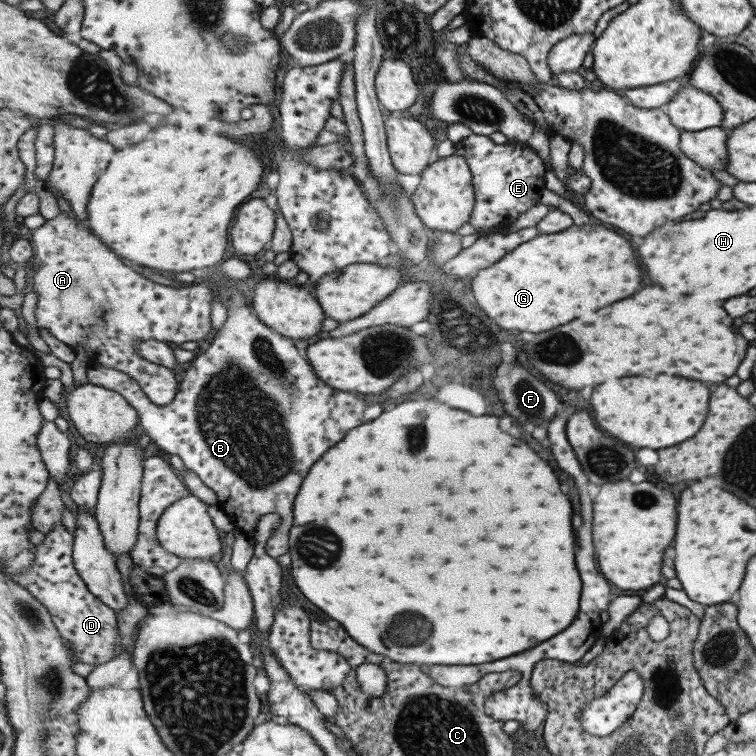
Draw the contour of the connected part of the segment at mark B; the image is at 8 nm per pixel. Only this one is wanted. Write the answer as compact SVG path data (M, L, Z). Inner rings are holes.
M231 285L231 288L233 290L229 292L231 296L227 304L229 318L225 328L217 330L209 348L199 352L191 366L185 370L179 392L171 404L153 404L138 388L134 378L103 364L89 361L87 377L91 383L119 391L139 411L143 433L164 452L178 455L184 466L196 473L216 493L217 504L236 528L253 537L257 534L261 516L273 513L281 515L281 526L273 532L265 546L273 558L279 558L291 550L289 534L295 520L295 500L303 486L303 478L309 474L309 466L313 468L313 462L321 460L329 448L347 436L349 430L367 424L367 402L357 398L355 393L336 389L323 381L309 359L301 358L293 339L261 322L251 307L247 306L243 292L237 290L235 285Z

